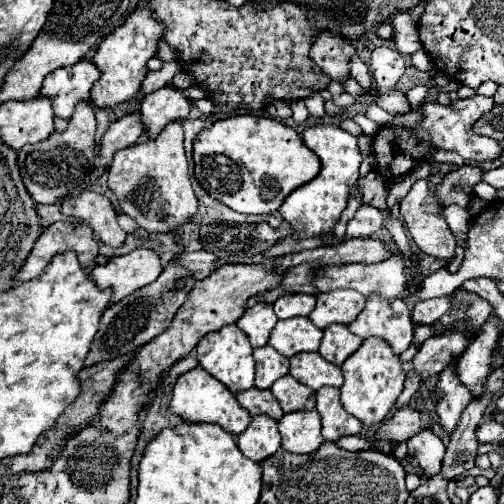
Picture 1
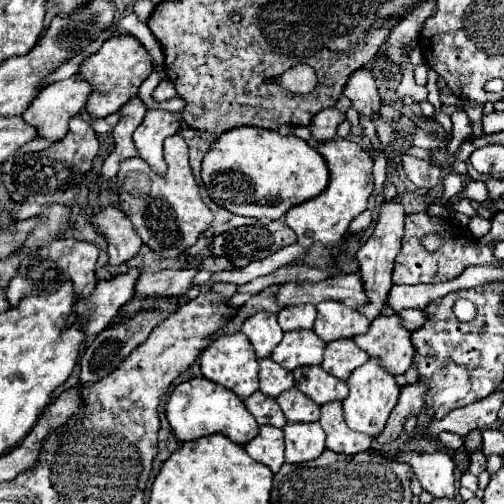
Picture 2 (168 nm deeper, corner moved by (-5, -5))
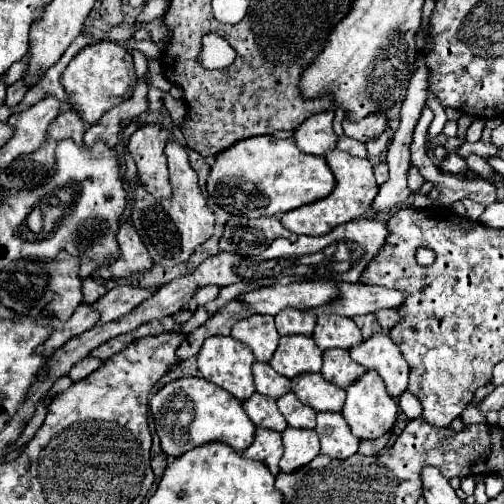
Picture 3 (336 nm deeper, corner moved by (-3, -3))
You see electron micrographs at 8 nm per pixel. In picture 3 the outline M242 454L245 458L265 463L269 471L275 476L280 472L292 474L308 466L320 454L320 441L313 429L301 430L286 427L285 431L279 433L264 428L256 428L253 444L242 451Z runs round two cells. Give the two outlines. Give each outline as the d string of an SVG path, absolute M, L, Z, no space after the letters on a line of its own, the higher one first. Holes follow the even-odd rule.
M286 427L282 432L284 454L279 463L280 472L292 474L308 466L320 454L320 441L313 429Z
M256 428L253 444L242 451L243 457L261 461L273 475L280 473L279 463L284 454L282 433Z

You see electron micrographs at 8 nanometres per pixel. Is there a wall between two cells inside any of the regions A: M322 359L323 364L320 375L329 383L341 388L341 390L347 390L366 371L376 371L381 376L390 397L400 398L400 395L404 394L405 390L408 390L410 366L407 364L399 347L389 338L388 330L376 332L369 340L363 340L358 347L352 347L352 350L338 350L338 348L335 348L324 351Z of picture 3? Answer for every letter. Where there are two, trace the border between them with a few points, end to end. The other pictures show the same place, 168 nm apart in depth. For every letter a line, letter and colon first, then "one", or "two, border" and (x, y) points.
A: two, border (348, 350), (349, 357), (366, 370)

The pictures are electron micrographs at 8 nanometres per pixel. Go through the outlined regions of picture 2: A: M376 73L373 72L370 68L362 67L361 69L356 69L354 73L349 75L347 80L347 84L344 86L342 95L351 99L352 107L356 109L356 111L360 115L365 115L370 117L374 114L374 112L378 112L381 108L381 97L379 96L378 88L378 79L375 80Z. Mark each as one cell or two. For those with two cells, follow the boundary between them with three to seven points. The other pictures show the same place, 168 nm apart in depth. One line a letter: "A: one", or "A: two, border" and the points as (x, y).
A: one

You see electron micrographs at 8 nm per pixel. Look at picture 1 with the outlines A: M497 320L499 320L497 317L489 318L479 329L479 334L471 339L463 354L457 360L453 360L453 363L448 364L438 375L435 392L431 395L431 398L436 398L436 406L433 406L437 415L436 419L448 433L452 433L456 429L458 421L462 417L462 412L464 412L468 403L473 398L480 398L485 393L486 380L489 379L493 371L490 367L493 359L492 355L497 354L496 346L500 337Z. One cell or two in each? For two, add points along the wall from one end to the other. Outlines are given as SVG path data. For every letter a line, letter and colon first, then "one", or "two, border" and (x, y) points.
A: two, border (457, 360), (454, 365), (455, 374), (474, 397)

